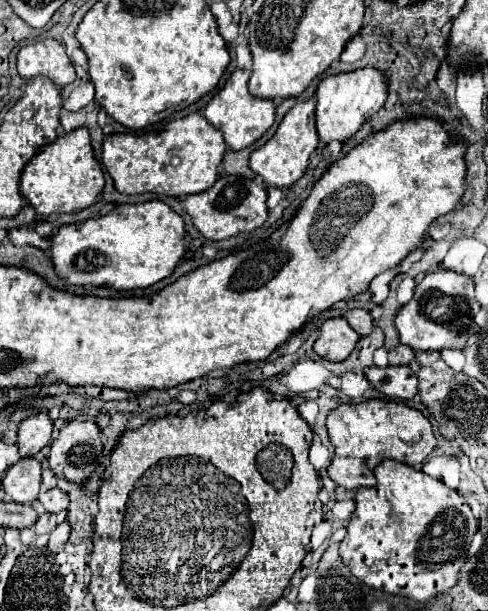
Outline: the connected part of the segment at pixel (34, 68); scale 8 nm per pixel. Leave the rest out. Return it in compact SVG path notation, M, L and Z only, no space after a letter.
M43 39L21 47L17 55L17 71L23 79L37 75L49 77L57 87L75 81L75 67L67 57L65 47L55 39Z

